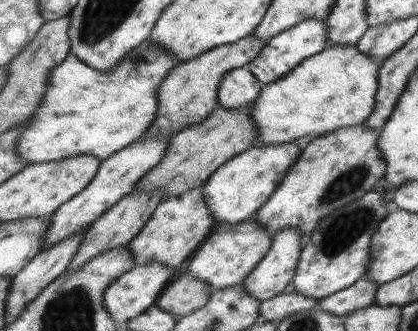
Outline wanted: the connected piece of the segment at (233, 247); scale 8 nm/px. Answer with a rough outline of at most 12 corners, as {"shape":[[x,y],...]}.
{"shape":[[252,220],[211,233],[186,273],[220,290],[241,285],[273,238]]}

